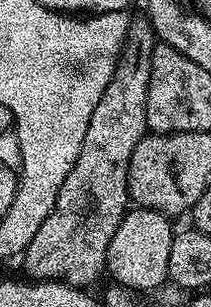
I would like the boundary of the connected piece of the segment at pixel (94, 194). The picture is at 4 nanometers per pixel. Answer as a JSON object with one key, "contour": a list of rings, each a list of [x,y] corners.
{"contour":[[[134,16],[129,22],[127,39],[121,49],[121,58],[117,60],[115,75],[103,91],[103,99],[99,99],[99,107],[95,107],[91,115],[91,123],[87,123],[87,135],[83,135],[83,147],[79,147],[79,159],[75,159],[75,167],[71,167],[71,175],[63,179],[63,187],[59,187],[59,195],[55,199],[55,207],[47,219],[43,219],[43,227],[35,231],[35,239],[25,248],[23,260],[30,278],[35,281],[62,281],[76,289],[88,290],[106,272],[105,260],[107,247],[111,247],[111,238],[119,223],[125,218],[130,208],[129,199],[129,164],[135,147],[146,137],[147,123],[147,87],[151,83],[151,55],[155,44],[153,22],[144,16]]]}

